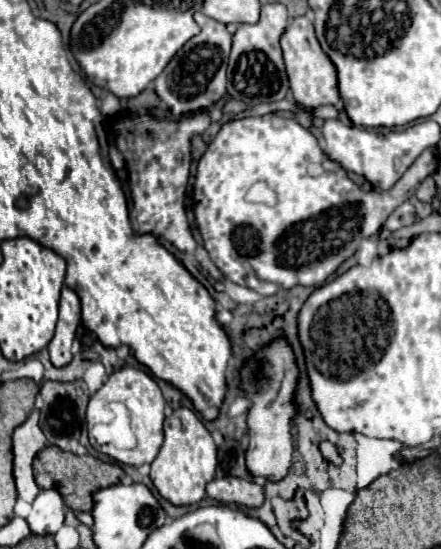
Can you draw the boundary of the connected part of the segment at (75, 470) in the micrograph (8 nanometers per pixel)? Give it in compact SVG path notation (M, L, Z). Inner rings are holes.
M44 447L36 457L34 457L34 463L32 463L32 469L34 469L34 479L36 479L36 485L40 489L56 489L64 503L72 509L72 511L90 511L92 509L92 497L90 493L94 493L94 489L100 489L100 487L110 487L110 485L116 485L120 483L120 479L124 477L124 471L120 465L114 465L114 463L104 463L92 455L74 455L74 453L66 453L58 447Z

